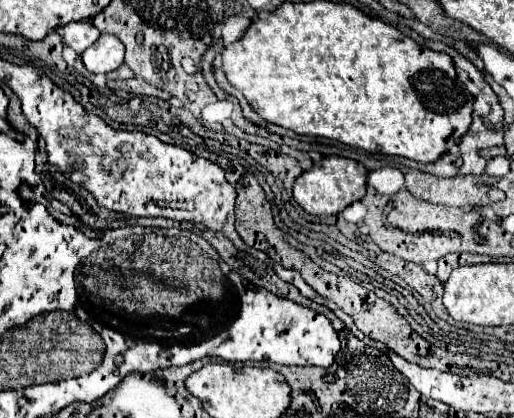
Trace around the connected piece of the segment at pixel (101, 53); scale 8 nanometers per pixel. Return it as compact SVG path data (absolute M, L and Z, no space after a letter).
M101 35L95 45L81 53L81 59L89 73L111 73L115 71L125 57L125 47L115 35Z

